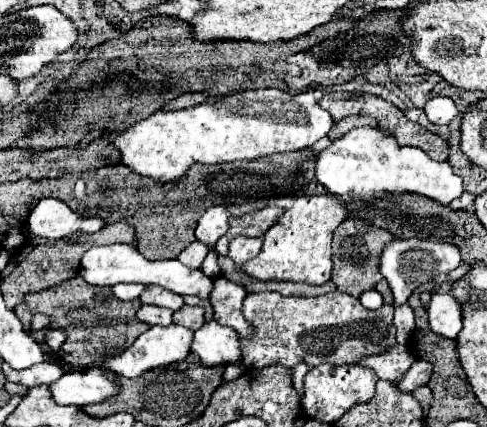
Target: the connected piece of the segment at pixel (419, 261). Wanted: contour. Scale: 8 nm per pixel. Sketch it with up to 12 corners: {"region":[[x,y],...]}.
{"region":[[394,239],[380,269],[406,303],[416,287],[454,271],[452,243]]}

